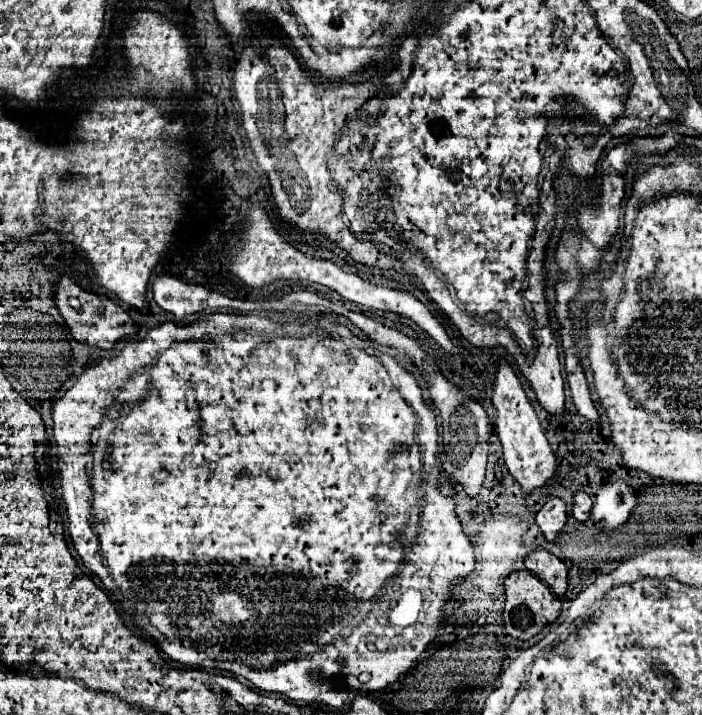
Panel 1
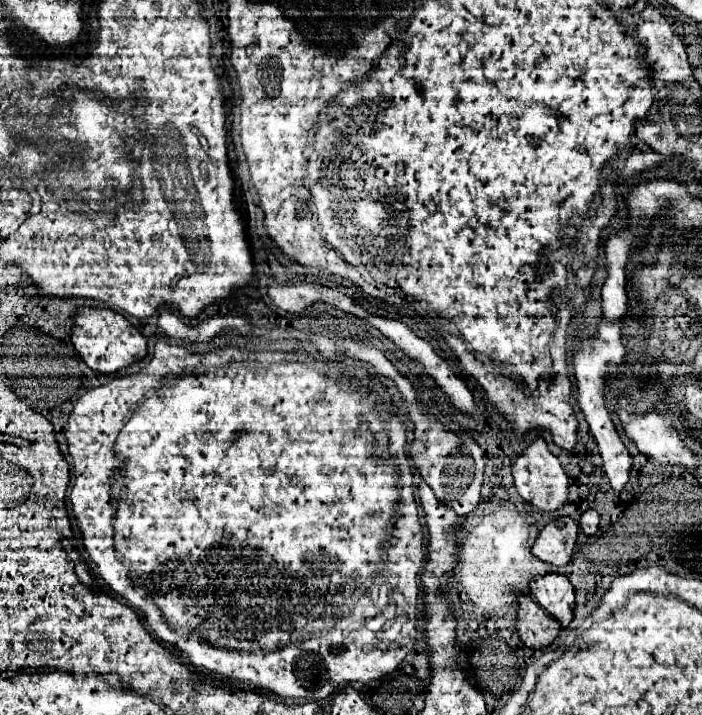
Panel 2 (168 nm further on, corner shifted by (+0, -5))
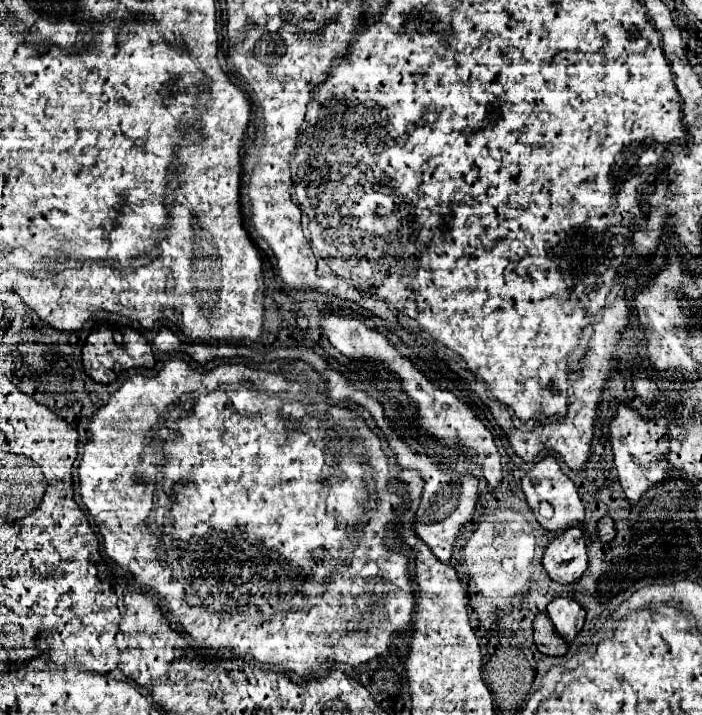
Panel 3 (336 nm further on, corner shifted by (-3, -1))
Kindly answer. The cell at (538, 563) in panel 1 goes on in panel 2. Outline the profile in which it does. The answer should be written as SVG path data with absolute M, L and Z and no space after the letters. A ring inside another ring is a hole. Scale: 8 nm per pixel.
M545 573L541 577L531 579L531 595L551 617L563 623L563 627L571 623L575 591L565 575Z

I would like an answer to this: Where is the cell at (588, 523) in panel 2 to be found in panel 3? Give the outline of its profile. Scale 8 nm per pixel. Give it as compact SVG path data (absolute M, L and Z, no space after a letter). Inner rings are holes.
M604 517L604 519L598 523L598 539L604 541L604 543L610 543L614 537L616 537L614 521L612 521L610 517Z

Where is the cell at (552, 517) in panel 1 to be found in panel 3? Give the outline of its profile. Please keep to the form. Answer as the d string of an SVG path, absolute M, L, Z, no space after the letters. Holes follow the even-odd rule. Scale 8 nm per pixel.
M564 531L564 535L558 535L546 547L542 565L556 583L562 583L562 585L576 583L588 567L584 533Z

